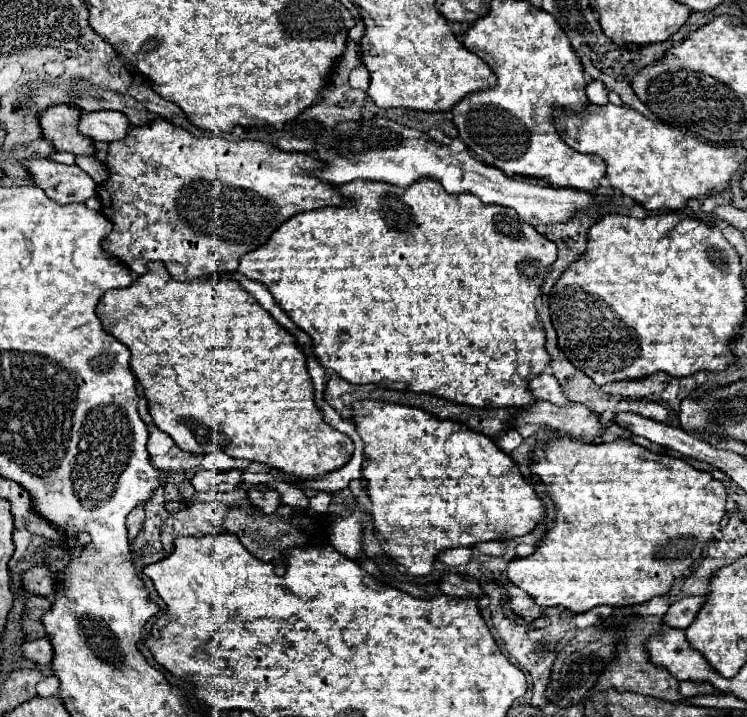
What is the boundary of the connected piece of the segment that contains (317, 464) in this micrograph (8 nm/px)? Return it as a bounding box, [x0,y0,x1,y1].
[96,261,352,479]

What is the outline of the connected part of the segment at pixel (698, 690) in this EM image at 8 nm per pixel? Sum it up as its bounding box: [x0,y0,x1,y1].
[680,681,720,697]

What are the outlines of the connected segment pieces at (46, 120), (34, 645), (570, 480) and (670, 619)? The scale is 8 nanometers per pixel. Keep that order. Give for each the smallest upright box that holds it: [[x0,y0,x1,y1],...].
[[40,105,94,155],[22,637,54,665],[506,437,728,613],[664,595,706,629]]

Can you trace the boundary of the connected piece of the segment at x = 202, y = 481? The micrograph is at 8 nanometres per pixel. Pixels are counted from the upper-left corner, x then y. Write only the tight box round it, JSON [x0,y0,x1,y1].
[190,469,224,493]

